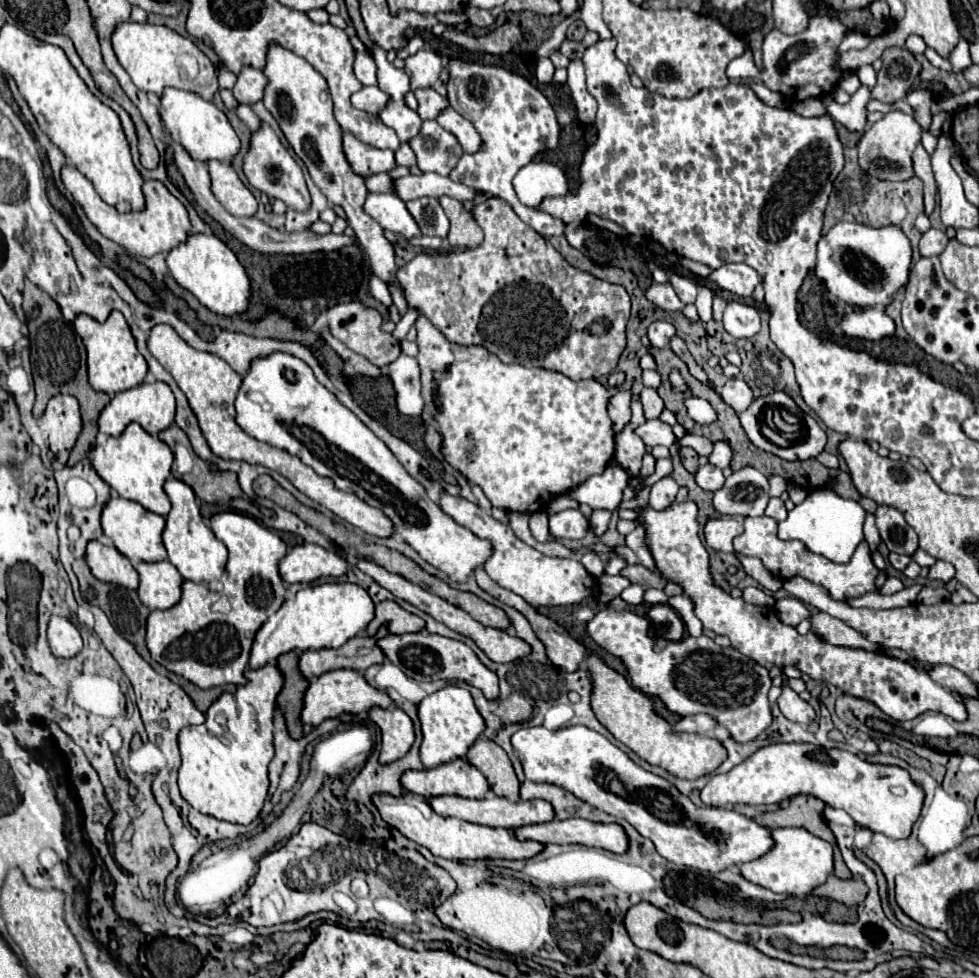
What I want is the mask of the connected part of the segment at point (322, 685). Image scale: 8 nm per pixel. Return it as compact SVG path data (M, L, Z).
M336 669L336 671L328 671L324 675L320 675L316 681L312 681L304 693L304 707L300 713L300 721L302 725L310 725L316 727L320 725L324 719L330 717L338 717L342 713L352 713L352 715L364 715L364 707L366 707L366 689L374 689L366 683L364 677L360 677L356 671L350 669Z

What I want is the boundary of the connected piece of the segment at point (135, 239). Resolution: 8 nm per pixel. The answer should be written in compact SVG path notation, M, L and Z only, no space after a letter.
M64 165L64 169L60 171L62 175L62 183L64 187L70 191L70 195L74 197L74 201L84 209L86 217L90 219L92 225L96 225L96 229L108 237L110 241L122 245L130 255L136 257L152 257L156 253L168 253L170 249L174 249L176 245L180 245L182 241L186 241L188 233L190 233L190 221L188 221L188 211L184 209L184 205L164 187L164 183L154 181L154 179L146 179L142 185L144 191L144 199L146 199L146 207L142 211L130 211L130 213L118 213L112 205L104 203L100 199L100 195L94 191L92 183L72 165Z

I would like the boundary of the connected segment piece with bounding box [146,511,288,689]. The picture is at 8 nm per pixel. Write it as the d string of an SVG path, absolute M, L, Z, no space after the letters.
M236 511L212 515L210 529L228 549L222 593L210 591L204 583L184 581L182 599L170 609L152 611L146 621L146 647L152 659L202 689L224 683L246 683L244 669L248 665L254 633L280 609L286 591L278 575L278 561L288 549L274 531Z

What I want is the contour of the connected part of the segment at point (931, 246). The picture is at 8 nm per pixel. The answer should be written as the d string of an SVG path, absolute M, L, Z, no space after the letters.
M930 229L922 235L920 239L920 255L930 257L930 255L940 255L944 247L948 245L948 237L940 229Z

